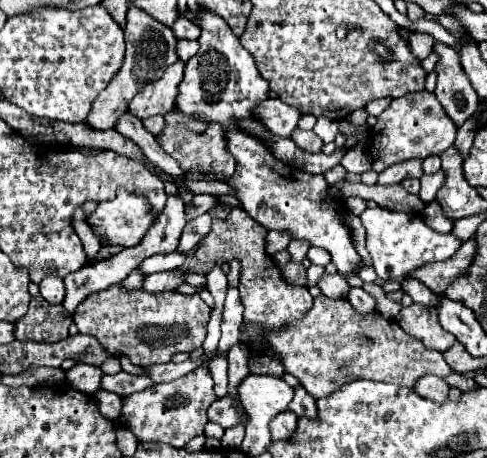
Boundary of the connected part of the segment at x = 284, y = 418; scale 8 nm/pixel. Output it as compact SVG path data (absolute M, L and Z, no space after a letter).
M281 411L281 415L273 417L273 423L269 423L273 441L289 439L289 435L293 435L295 429L297 429L297 415L293 415L291 411Z

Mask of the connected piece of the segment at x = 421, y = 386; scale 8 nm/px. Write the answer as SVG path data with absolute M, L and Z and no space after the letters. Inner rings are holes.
M433 375L421 377L421 379L415 383L415 391L417 391L421 397L431 399L431 401L437 401L437 403L447 401L447 397L449 397L449 385L447 385L443 379L437 379L437 377L433 377Z

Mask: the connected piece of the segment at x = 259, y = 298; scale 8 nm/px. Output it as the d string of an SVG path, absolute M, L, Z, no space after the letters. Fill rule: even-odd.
M233 207L229 217L225 221L213 219L211 233L201 241L201 245L195 249L197 259L207 261L231 261L233 257L241 259L241 301L245 303L245 323L257 323L261 329L267 331L267 327L275 329L285 323L301 319L313 305L313 297L309 295L307 287L293 287L287 285L273 259L265 253L265 237L267 231L261 227L255 219L245 215L243 209Z

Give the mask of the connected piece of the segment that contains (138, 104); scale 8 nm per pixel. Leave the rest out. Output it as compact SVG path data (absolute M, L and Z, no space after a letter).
M183 61L173 63L165 75L147 87L143 87L129 103L131 115L137 119L147 119L151 115L165 115L175 107L175 97L177 97L177 87L183 79Z

